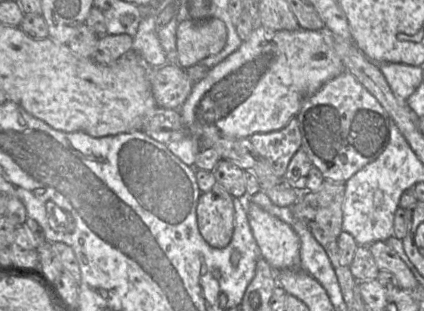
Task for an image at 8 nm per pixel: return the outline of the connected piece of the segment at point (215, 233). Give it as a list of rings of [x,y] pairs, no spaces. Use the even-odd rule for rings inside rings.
[[[219,184],[202,193],[197,205],[201,236],[211,247],[222,249],[231,241],[235,226],[233,196]]]

